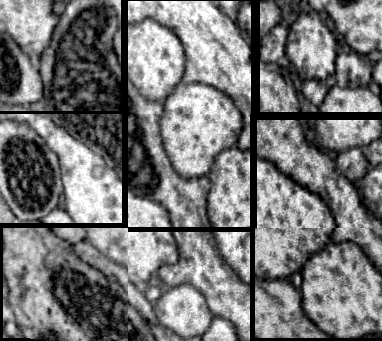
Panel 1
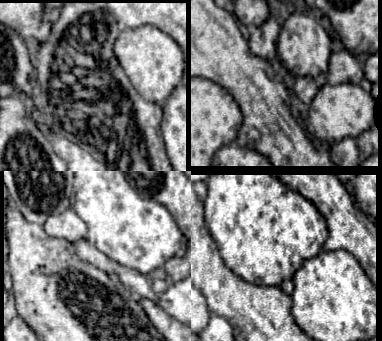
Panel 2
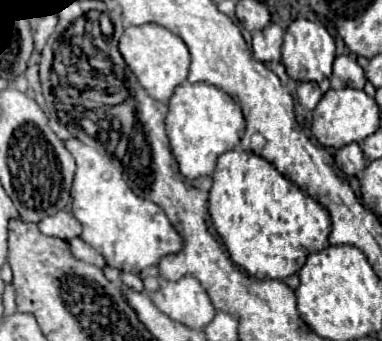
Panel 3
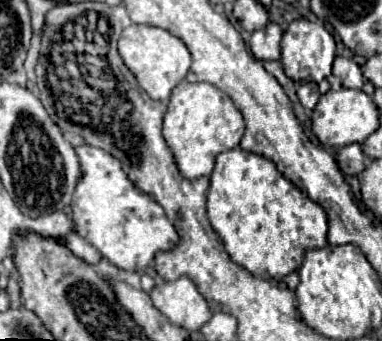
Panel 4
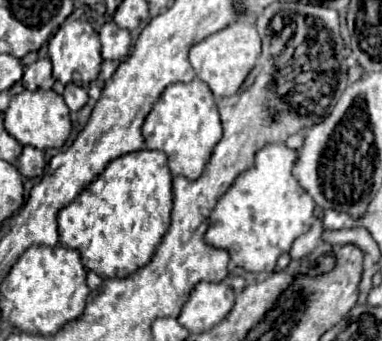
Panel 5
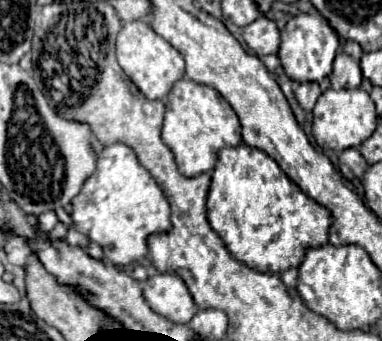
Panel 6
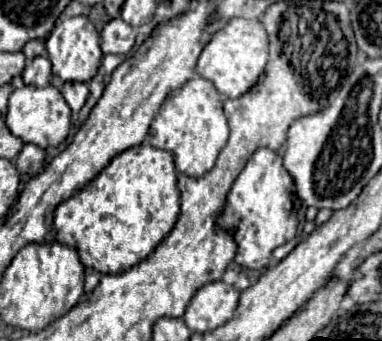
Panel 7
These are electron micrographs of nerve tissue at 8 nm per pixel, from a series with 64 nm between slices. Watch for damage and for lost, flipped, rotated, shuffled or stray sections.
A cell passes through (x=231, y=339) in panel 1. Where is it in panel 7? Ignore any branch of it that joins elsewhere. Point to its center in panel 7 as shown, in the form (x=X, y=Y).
(x=172, y=332)

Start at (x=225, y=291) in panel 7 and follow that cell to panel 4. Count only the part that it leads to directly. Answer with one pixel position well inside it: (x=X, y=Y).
(x=179, y=300)

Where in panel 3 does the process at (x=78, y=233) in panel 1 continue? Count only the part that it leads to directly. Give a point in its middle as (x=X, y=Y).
(x=63, y=226)

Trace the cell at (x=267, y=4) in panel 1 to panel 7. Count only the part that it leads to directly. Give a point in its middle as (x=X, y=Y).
(x=138, y=8)

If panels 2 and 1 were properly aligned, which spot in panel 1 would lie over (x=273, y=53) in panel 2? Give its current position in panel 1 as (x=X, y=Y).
(x=281, y=57)

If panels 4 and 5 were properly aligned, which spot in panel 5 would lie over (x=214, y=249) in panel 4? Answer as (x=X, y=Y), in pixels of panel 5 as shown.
(x=165, y=251)

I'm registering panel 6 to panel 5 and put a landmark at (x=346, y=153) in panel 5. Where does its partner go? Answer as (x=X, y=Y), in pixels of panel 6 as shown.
(x=35, y=155)

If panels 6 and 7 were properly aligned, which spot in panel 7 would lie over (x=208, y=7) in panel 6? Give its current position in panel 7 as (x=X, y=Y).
(x=167, y=7)

